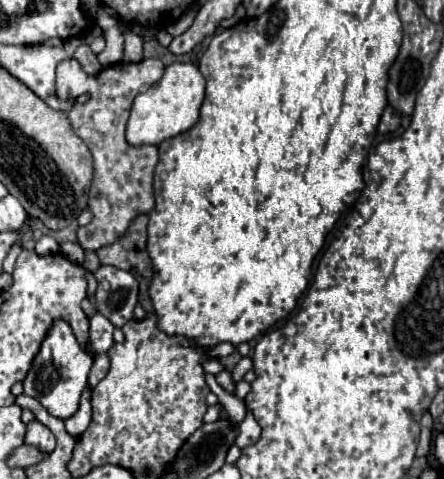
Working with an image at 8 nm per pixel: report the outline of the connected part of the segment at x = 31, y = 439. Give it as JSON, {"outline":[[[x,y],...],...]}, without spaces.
{"outline":[[[33,419],[33,421],[27,425],[25,443],[27,443],[27,445],[41,447],[41,451],[45,451],[45,453],[51,453],[53,447],[55,447],[55,435],[53,435],[41,421]]]}

